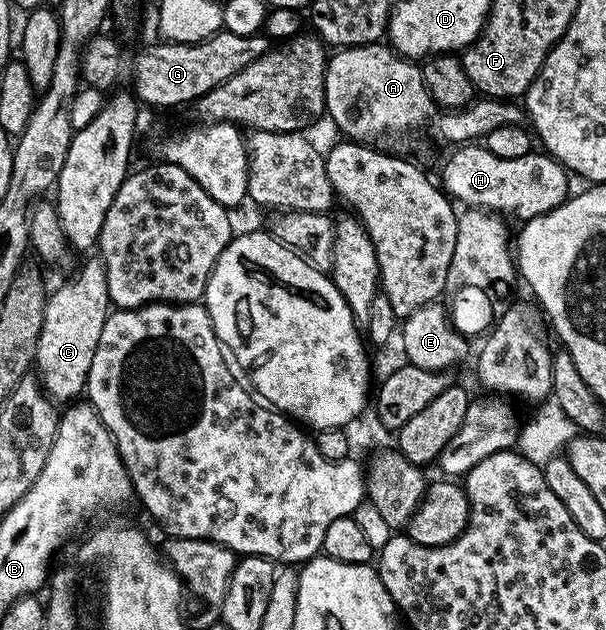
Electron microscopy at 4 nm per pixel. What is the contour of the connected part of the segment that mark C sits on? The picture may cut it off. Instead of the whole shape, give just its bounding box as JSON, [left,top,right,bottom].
[33,258,111,402]

